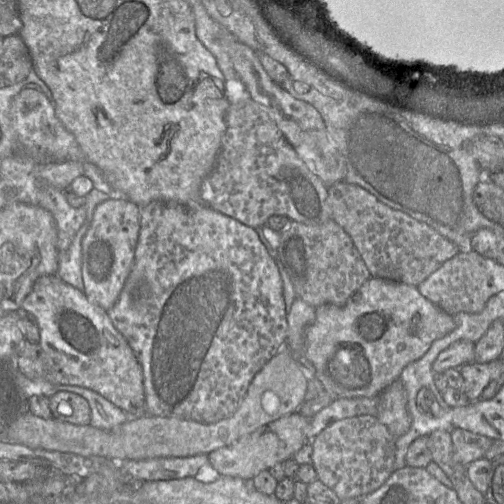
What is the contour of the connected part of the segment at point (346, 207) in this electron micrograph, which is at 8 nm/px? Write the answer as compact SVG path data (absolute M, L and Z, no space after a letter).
M338 182L327 187L331 219L351 237L371 277L418 286L445 261L460 252L454 243L429 225L410 217L406 213L392 209L359 185Z

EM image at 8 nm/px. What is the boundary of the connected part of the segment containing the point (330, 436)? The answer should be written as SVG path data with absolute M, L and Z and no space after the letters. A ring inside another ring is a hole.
M358 415L335 421L309 441L317 479L340 500L372 493L394 471L395 439L375 416Z

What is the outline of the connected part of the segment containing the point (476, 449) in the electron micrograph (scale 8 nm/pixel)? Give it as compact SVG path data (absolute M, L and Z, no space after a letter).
M451 428L450 435L454 460L464 466L479 458L484 458L494 441L489 437L461 428Z

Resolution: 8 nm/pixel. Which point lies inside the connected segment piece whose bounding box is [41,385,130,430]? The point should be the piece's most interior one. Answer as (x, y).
(105, 415)

